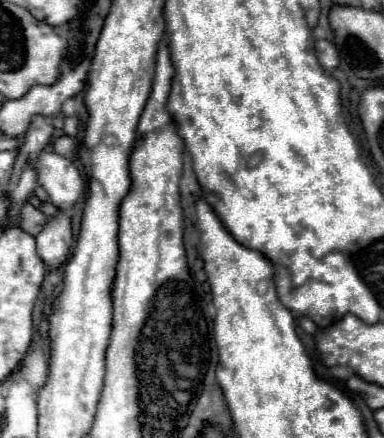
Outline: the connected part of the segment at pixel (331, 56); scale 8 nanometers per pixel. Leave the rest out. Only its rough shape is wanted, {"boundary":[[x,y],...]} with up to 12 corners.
{"boundary":[[316,41],[316,57],[326,71],[338,67],[338,49],[332,41]]}

